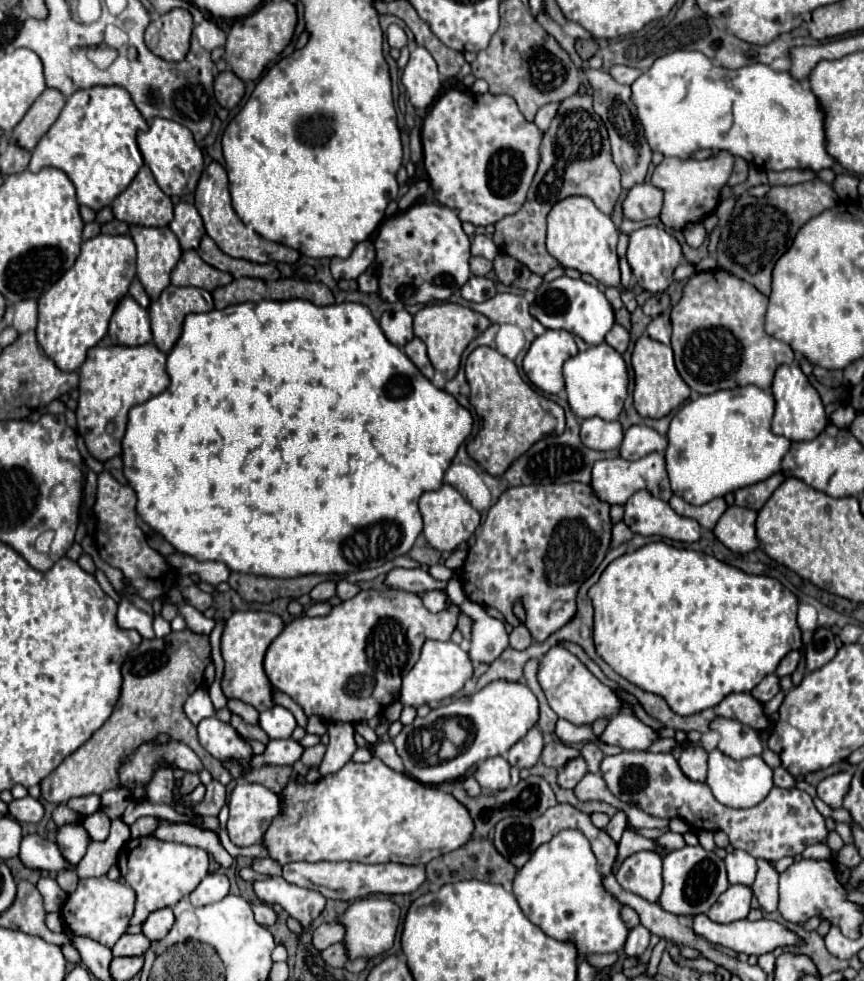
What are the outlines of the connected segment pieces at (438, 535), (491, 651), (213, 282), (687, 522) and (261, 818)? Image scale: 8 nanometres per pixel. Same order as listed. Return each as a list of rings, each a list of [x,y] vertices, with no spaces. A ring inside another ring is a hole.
[[[443,484],[433,492],[423,492],[419,498],[419,510],[423,516],[423,534],[439,552],[453,552],[461,542],[467,542],[481,520],[479,512],[471,508],[471,504],[467,504],[467,500],[463,500],[463,496],[449,484]]]
[[[465,600],[459,608],[463,614],[473,618],[473,636],[471,636],[471,650],[469,650],[471,660],[491,664],[509,646],[509,638],[503,622],[487,616],[483,606],[471,600]]]
[[[185,250],[181,260],[171,272],[171,284],[173,286],[197,286],[203,290],[215,290],[219,286],[225,286],[233,280],[231,274],[221,272],[217,268],[211,268],[207,262],[199,258],[195,250]]]
[[[635,492],[635,496],[631,496],[623,508],[623,522],[633,534],[665,536],[677,542],[699,540],[701,526],[695,520],[679,516],[667,502],[655,500],[649,492]]]
[[[237,782],[229,794],[227,834],[235,846],[257,844],[279,812],[279,798],[263,784]]]

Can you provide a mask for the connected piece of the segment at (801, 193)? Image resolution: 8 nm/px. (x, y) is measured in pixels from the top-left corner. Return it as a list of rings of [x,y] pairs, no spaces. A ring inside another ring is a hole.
[[[823,180],[803,182],[795,186],[773,186],[763,198],[753,198],[749,194],[739,196],[731,220],[727,222],[725,230],[721,230],[721,240],[717,246],[719,268],[753,284],[759,292],[769,296],[773,266],[789,250],[799,228],[813,216],[835,208],[835,204],[837,194]]]

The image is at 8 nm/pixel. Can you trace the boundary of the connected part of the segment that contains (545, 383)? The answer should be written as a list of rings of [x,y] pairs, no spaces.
[[[547,330],[543,336],[537,336],[533,340],[531,348],[527,350],[527,354],[523,358],[523,370],[525,370],[531,384],[541,390],[542,393],[557,394],[565,388],[561,366],[567,358],[571,358],[575,354],[577,354],[577,344],[575,344],[571,332],[567,332],[567,330]]]

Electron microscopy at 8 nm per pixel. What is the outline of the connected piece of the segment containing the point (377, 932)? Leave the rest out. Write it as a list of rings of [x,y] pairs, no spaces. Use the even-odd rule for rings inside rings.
[[[359,898],[351,902],[349,908],[337,916],[337,922],[345,926],[345,936],[343,936],[345,956],[349,960],[357,960],[357,958],[375,958],[387,952],[393,946],[399,926],[399,916],[401,916],[399,906],[389,898]]]

